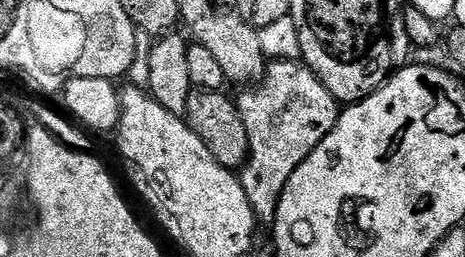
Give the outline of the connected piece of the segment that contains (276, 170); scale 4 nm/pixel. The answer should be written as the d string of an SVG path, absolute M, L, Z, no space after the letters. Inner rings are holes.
M272 60L264 77L255 86L245 87L241 92L244 93L237 95L235 102L242 114L242 122L246 122L248 158L238 172L240 185L250 198L257 221L272 222L276 219L282 190L286 182L290 182L290 174L294 174L318 142L334 130L342 108L308 65L294 60Z

